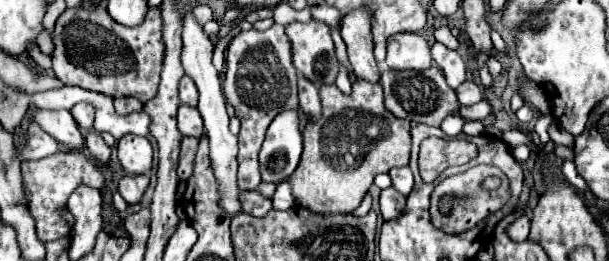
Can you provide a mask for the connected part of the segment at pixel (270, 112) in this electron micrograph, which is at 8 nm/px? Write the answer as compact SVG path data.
M274 24L266 32L256 32L254 28L248 32L240 32L228 46L226 52L226 76L222 82L222 90L226 100L236 108L236 116L240 118L240 134L238 134L238 186L240 190L254 190L260 184L258 170L258 152L266 136L266 128L278 116L278 112L288 108L298 108L298 88L296 88L298 72L292 66L292 50L284 28Z

